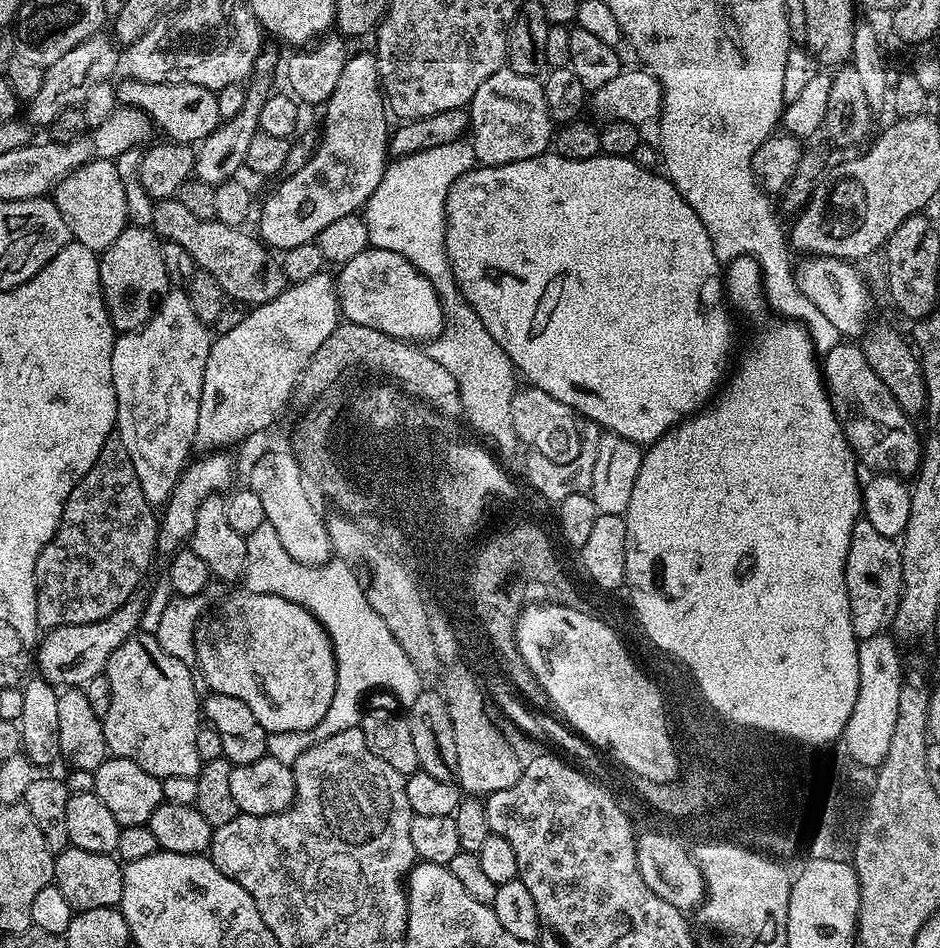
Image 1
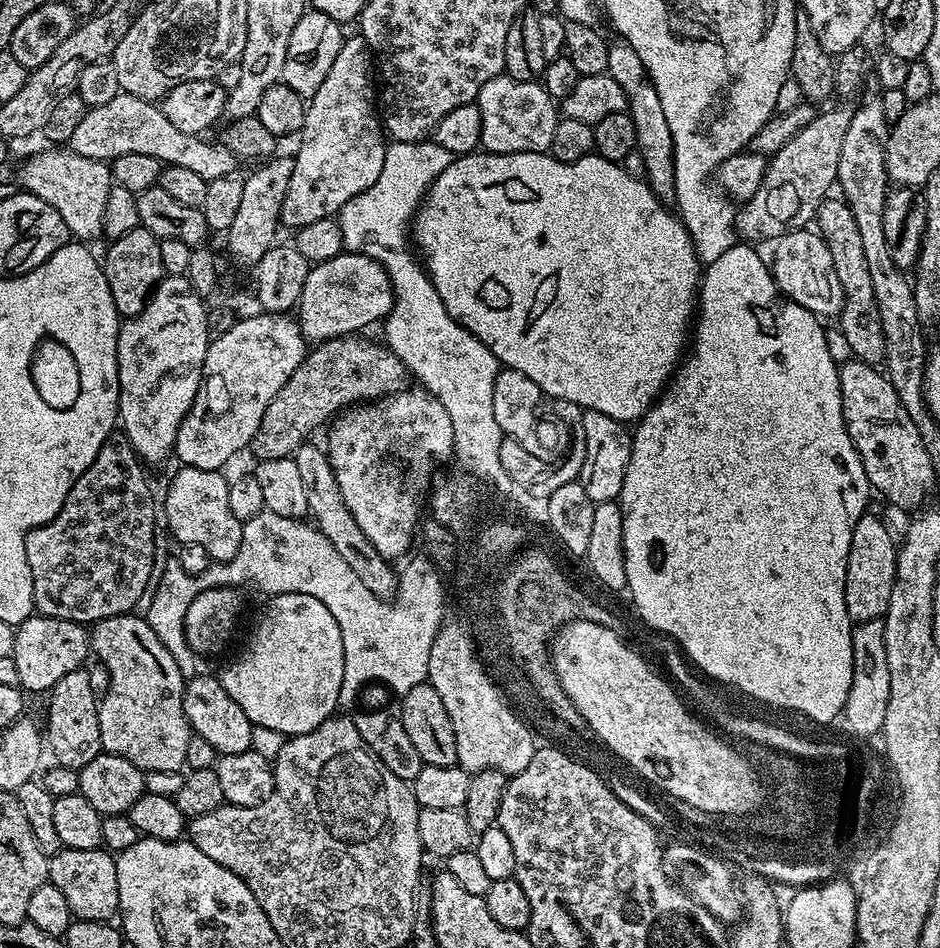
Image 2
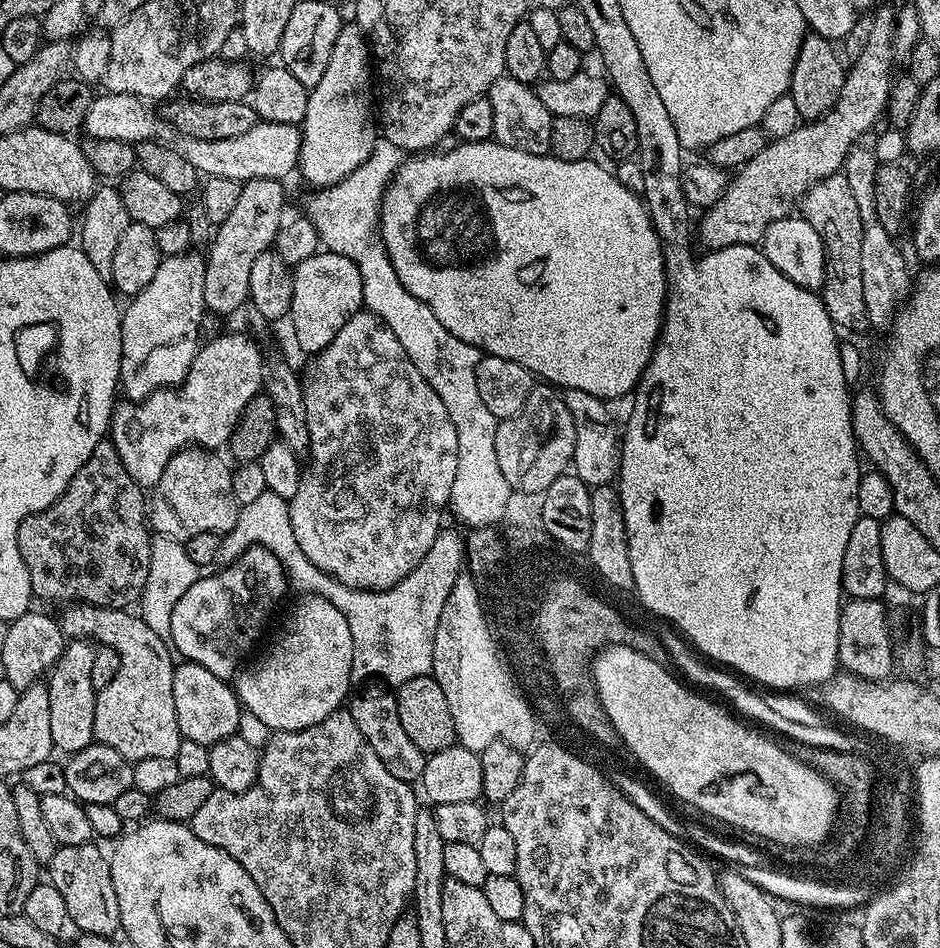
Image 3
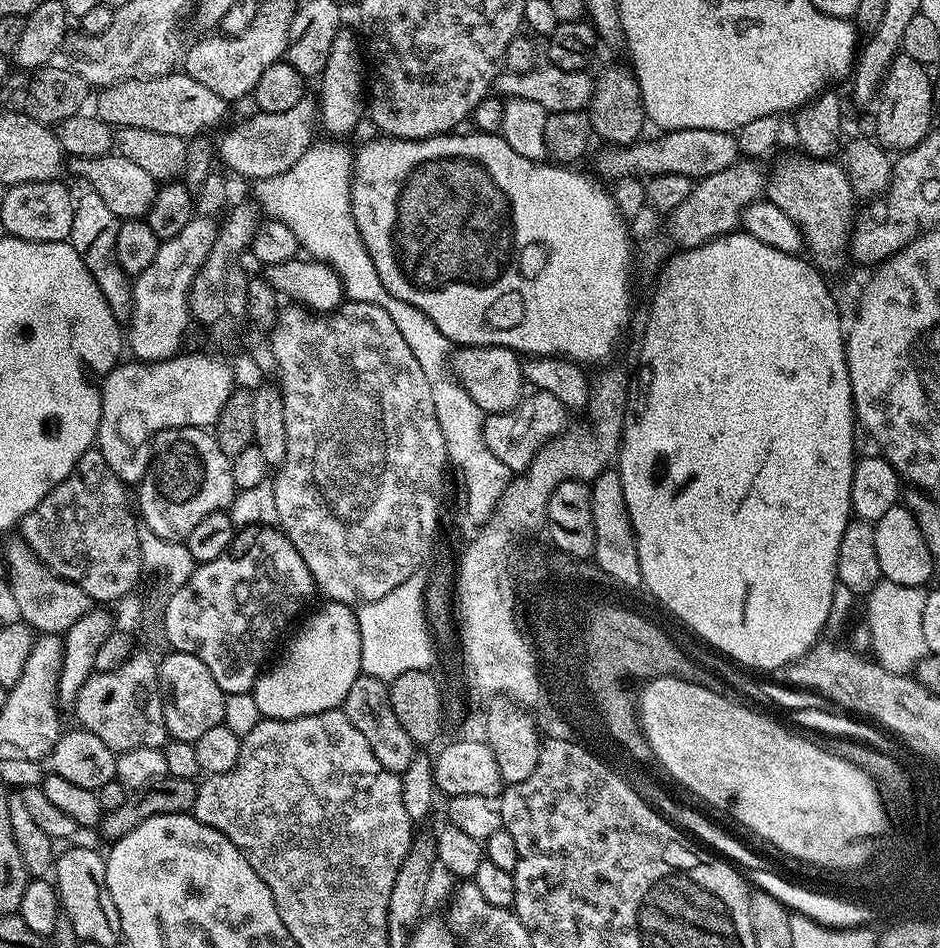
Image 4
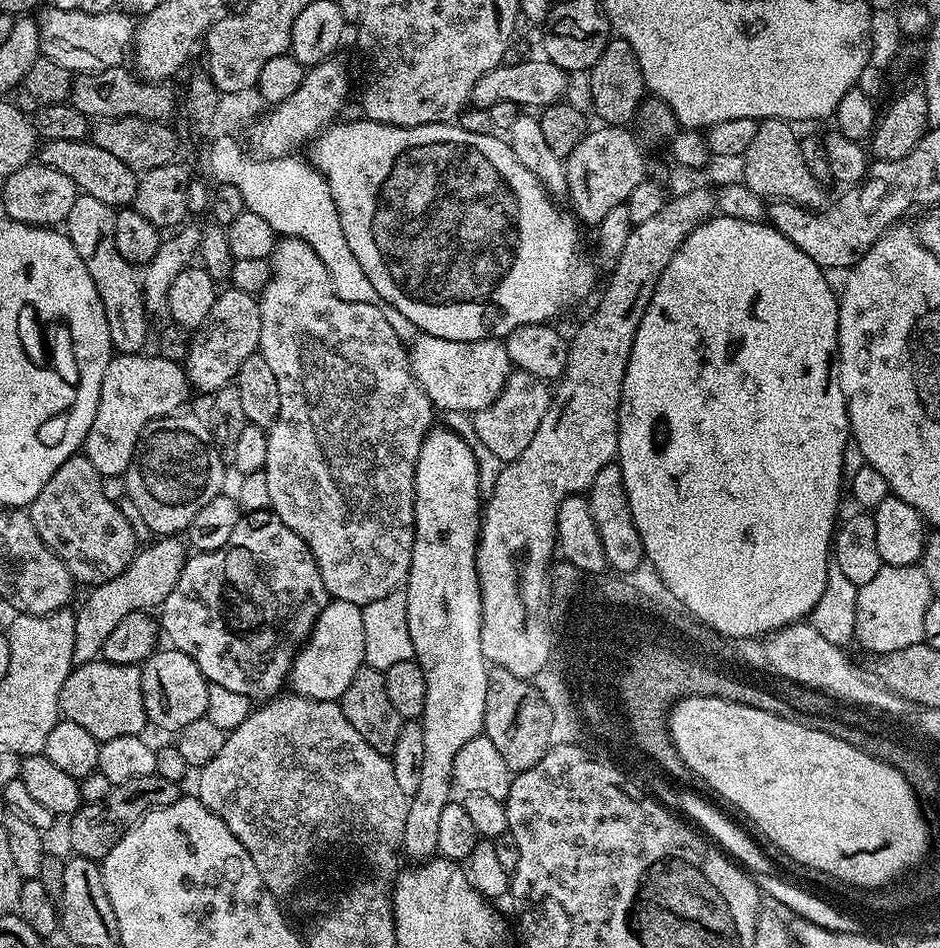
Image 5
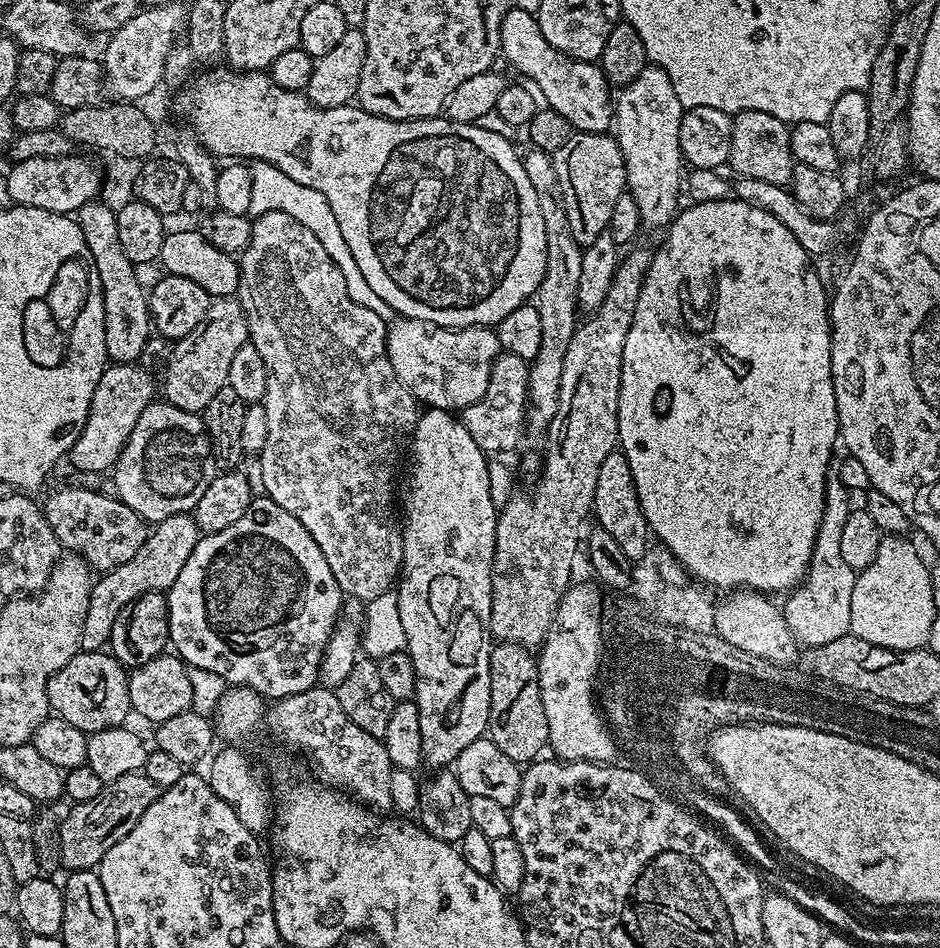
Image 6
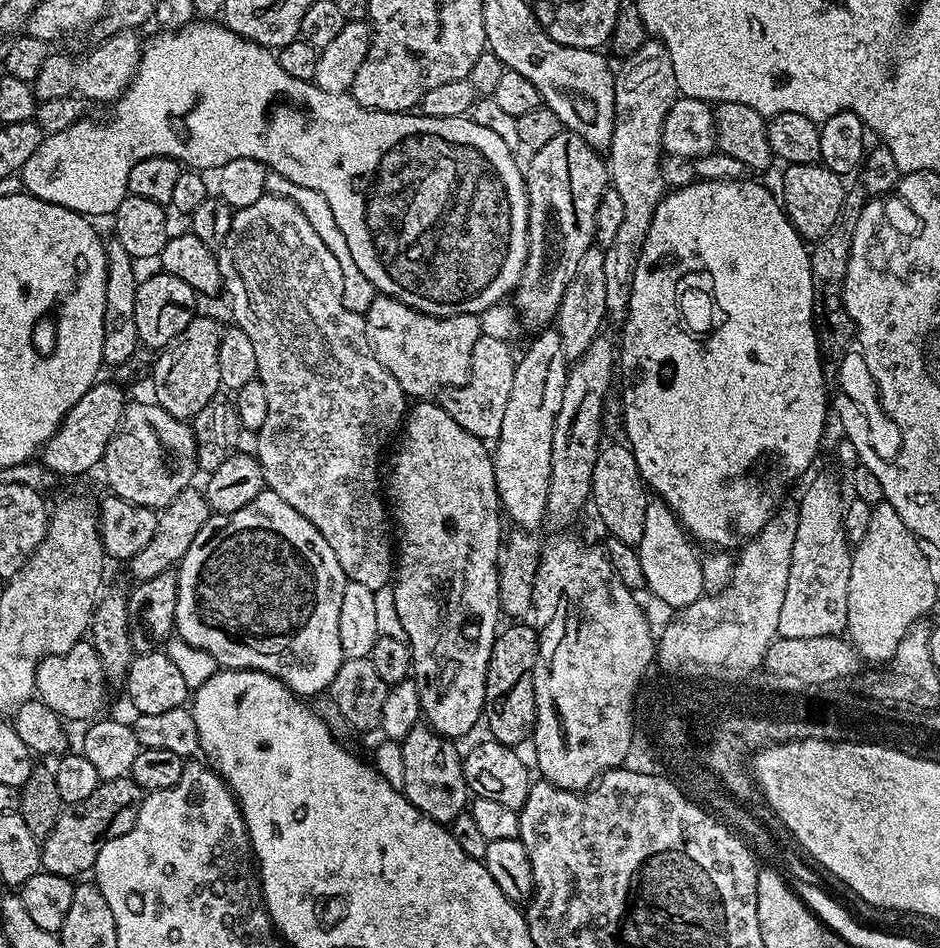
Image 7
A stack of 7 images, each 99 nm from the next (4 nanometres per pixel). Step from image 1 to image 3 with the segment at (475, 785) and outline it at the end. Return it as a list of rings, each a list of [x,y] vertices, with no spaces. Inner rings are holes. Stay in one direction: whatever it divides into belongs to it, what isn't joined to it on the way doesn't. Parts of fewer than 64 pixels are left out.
[[[456,580],[450,598],[446,598],[446,606],[442,606],[442,618],[438,618],[438,630],[434,634],[430,675],[442,686],[442,694],[446,694],[459,747],[480,753],[491,744],[503,742],[524,750],[524,740],[532,736],[532,720],[528,720],[524,704],[516,700],[508,676],[504,676],[500,664],[496,664],[492,640],[488,640],[488,632],[484,632],[484,620],[480,620],[480,608],[476,608],[476,592],[472,592],[468,580]]]

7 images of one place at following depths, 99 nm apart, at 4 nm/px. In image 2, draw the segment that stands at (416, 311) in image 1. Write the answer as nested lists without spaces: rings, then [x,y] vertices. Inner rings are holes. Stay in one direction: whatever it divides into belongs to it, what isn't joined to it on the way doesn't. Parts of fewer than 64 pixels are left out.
[[[345,250],[339,256],[309,267],[298,305],[300,332],[308,342],[360,334],[371,324],[379,325],[391,312],[393,303],[392,279],[385,268],[368,256]]]

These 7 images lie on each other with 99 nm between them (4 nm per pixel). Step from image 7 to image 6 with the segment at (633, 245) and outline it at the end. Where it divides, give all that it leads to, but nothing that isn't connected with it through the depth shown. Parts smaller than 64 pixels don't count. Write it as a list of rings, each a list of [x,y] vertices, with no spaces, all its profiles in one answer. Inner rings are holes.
[[[649,63],[634,82],[623,85],[615,97],[614,135],[626,166],[626,191],[638,205],[640,222],[645,229],[667,229],[681,207],[680,188],[682,192],[686,165],[680,155],[680,127],[685,111],[682,102],[678,102],[678,94],[674,94],[670,74],[653,63]]]

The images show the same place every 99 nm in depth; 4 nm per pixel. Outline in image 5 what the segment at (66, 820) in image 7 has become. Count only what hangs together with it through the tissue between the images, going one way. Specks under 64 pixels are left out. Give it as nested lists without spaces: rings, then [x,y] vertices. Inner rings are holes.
[[[147,776],[146,778],[130,778],[130,782],[115,785],[102,802],[93,804],[81,803],[79,810],[70,818],[72,824],[68,828],[68,840],[72,843],[72,852],[77,856],[85,856],[87,860],[103,861],[114,846],[153,808],[170,806],[182,795],[180,784],[170,782],[170,778]]]

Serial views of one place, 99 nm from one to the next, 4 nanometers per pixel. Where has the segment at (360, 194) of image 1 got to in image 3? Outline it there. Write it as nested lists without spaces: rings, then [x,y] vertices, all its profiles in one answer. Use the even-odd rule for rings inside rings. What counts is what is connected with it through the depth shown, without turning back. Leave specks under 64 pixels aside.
[[[354,22],[341,23],[338,30],[338,38],[334,42],[334,50],[330,53],[330,62],[326,65],[326,70],[322,73],[322,79],[318,81],[318,86],[314,86],[308,93],[308,101],[306,102],[306,118],[300,128],[300,163],[298,165],[299,175],[304,175],[304,180],[308,184],[316,184],[312,186],[327,186],[335,184],[341,180],[343,176],[349,176],[354,169],[362,166],[362,162],[366,162],[366,158],[370,158],[370,154],[374,150],[378,139],[378,116],[374,111],[374,64],[370,59],[370,49],[368,40],[364,36],[364,31],[360,29]]]

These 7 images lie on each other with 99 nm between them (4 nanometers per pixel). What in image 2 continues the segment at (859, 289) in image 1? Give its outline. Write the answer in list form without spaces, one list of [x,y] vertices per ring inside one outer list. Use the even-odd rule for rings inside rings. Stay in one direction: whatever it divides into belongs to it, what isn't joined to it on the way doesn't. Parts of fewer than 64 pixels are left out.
[[[800,229],[780,236],[775,244],[774,258],[770,267],[775,278],[777,291],[798,305],[810,310],[821,318],[837,317],[845,302],[842,282],[834,269],[834,258],[826,246],[824,237],[811,229]]]

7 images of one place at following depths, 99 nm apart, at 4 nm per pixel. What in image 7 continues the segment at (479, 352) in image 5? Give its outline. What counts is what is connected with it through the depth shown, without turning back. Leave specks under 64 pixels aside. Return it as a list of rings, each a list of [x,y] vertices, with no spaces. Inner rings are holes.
[[[378,294],[370,302],[366,319],[374,354],[402,386],[405,397],[428,398],[441,390],[461,388],[472,379],[474,342],[482,335],[479,315],[428,316],[392,296]]]

